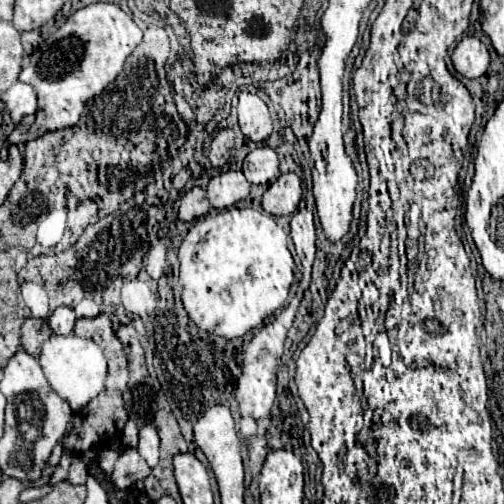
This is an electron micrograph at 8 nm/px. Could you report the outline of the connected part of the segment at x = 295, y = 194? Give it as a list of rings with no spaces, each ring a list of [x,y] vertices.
[[[282,173],[264,193],[262,209],[272,215],[290,215],[296,211],[302,197],[300,179],[296,173]]]

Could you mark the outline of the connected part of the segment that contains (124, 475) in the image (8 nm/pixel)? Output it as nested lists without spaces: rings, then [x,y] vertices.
[[[126,449],[120,455],[120,459],[116,461],[116,467],[114,467],[114,473],[110,475],[110,479],[118,489],[126,489],[126,487],[134,485],[136,481],[146,479],[150,473],[152,473],[152,469],[144,461],[144,457],[138,453],[138,449]]]

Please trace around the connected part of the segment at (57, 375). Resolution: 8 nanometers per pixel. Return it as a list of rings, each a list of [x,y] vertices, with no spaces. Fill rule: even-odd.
[[[52,335],[42,345],[40,365],[44,369],[44,375],[52,389],[70,403],[74,411],[80,411],[86,407],[102,389],[106,379],[106,357],[92,339],[84,339],[78,335]]]

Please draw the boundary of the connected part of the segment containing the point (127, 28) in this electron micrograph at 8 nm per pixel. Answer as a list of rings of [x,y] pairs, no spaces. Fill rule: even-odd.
[[[94,3],[74,11],[66,23],[54,31],[30,55],[30,65],[22,69],[20,81],[30,83],[38,95],[38,111],[28,127],[16,125],[10,143],[26,143],[48,131],[74,127],[88,99],[96,97],[122,71],[124,61],[142,41],[142,29],[114,3]]]

